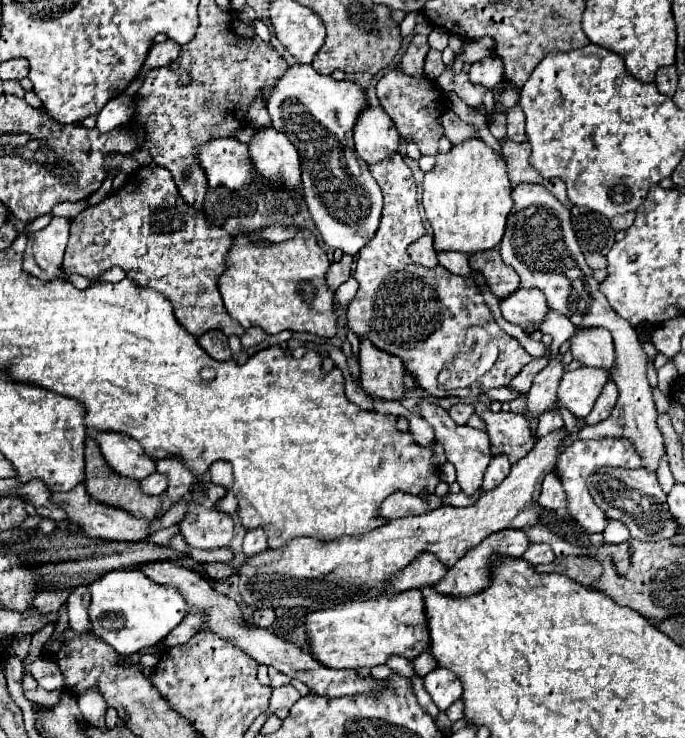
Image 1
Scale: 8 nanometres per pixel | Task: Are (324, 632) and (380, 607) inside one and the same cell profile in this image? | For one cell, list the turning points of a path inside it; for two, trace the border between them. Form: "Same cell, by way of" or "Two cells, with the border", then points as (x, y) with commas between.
Same cell, by way of (366, 630)

